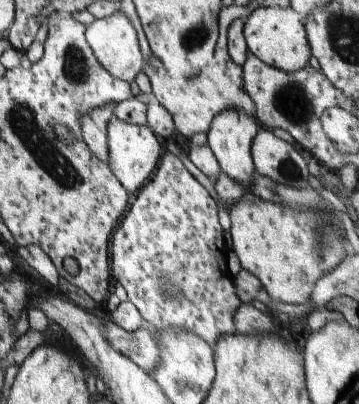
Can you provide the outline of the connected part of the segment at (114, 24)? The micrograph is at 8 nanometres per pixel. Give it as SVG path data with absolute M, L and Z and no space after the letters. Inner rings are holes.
M120 9L106 18L96 19L87 25L86 37L92 50L95 51L96 58L108 71L123 81L131 83L135 80L136 75L144 66L144 57L140 48L140 40L138 40L138 32Z

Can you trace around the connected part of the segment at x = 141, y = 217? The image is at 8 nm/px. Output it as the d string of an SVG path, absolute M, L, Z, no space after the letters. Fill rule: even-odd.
M172 153L164 154L156 174L139 190L112 237L114 278L122 284L129 301L143 315L145 325L154 326L156 330L188 330L214 346L221 337L237 332L234 316L240 306L240 298L236 298L226 266L226 256L218 252L226 252L226 248L214 198L186 169L180 158Z

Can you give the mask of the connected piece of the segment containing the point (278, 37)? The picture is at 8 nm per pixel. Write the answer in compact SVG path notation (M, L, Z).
M291 5L286 8L266 6L253 10L243 28L248 50L265 63L280 70L286 72L302 70L309 64L311 56L311 48L308 44L305 26L301 22L302 19L302 14L298 14Z

